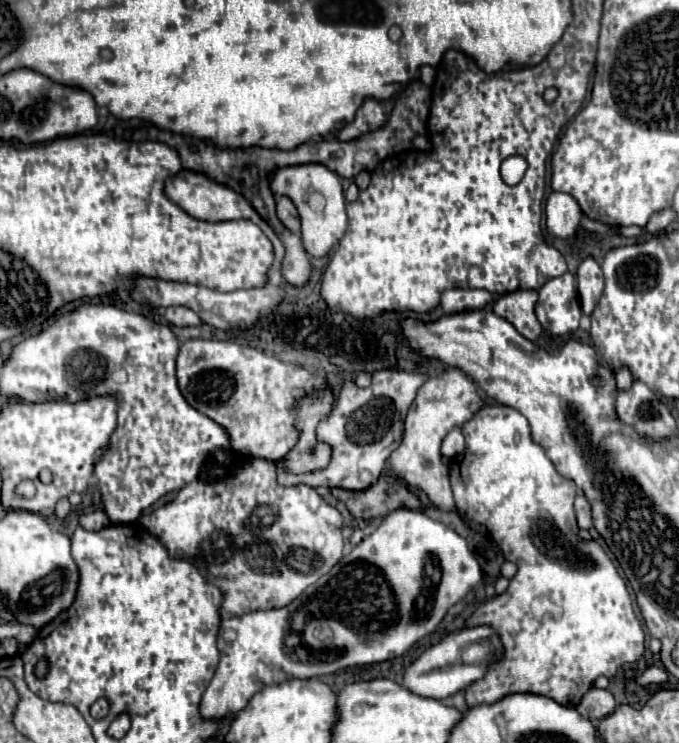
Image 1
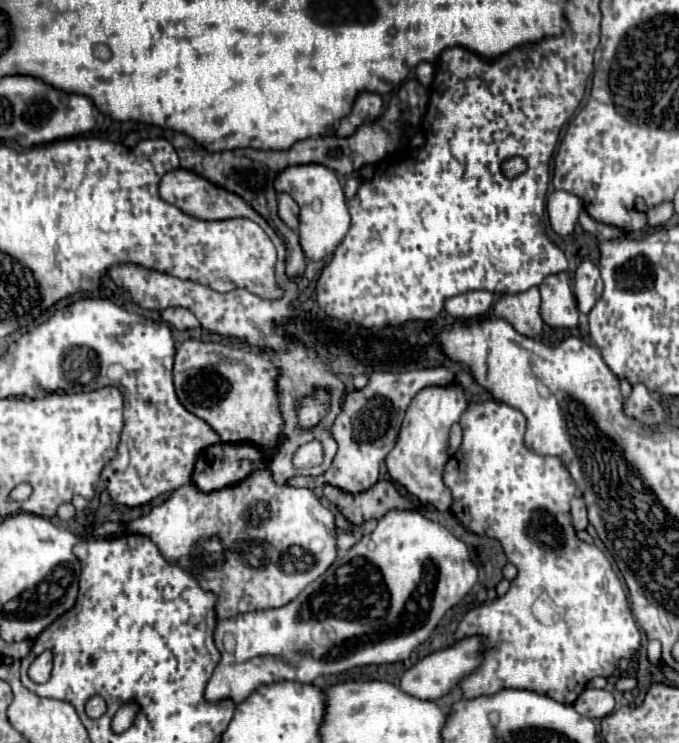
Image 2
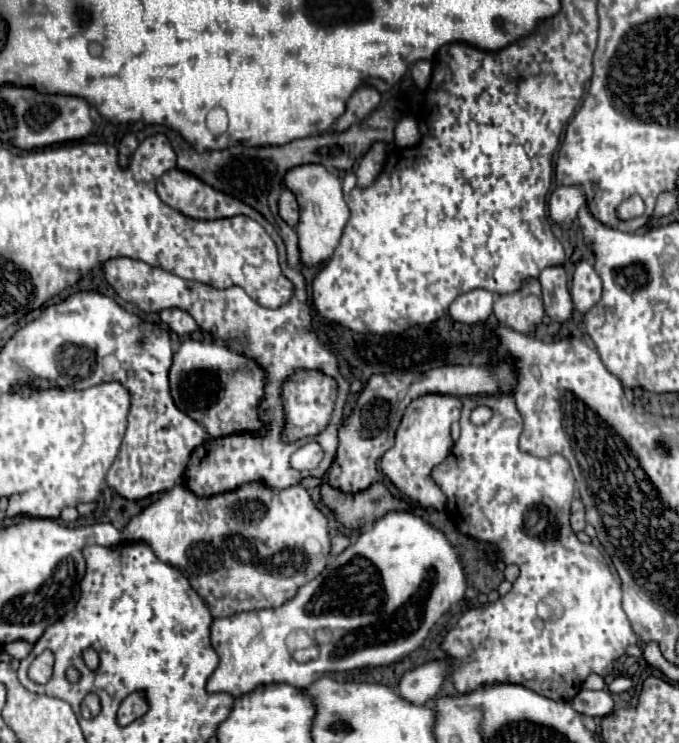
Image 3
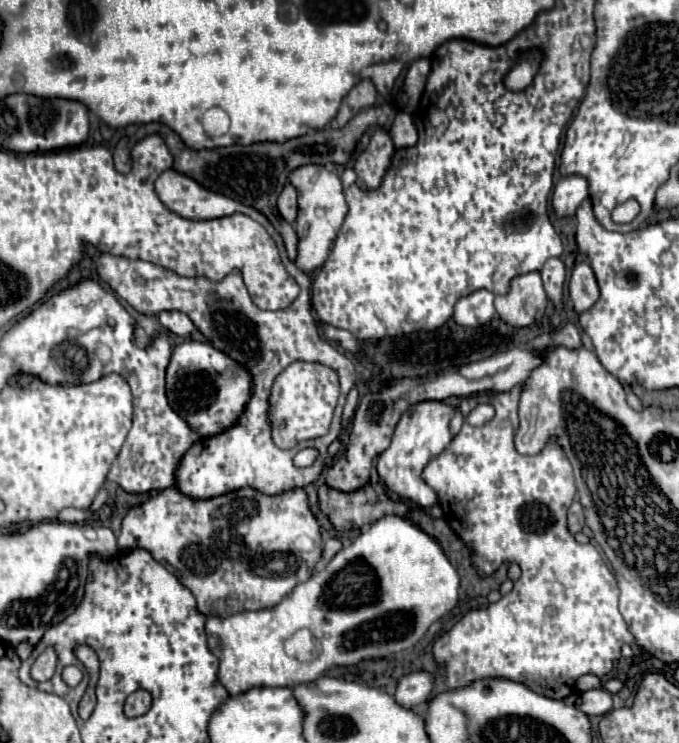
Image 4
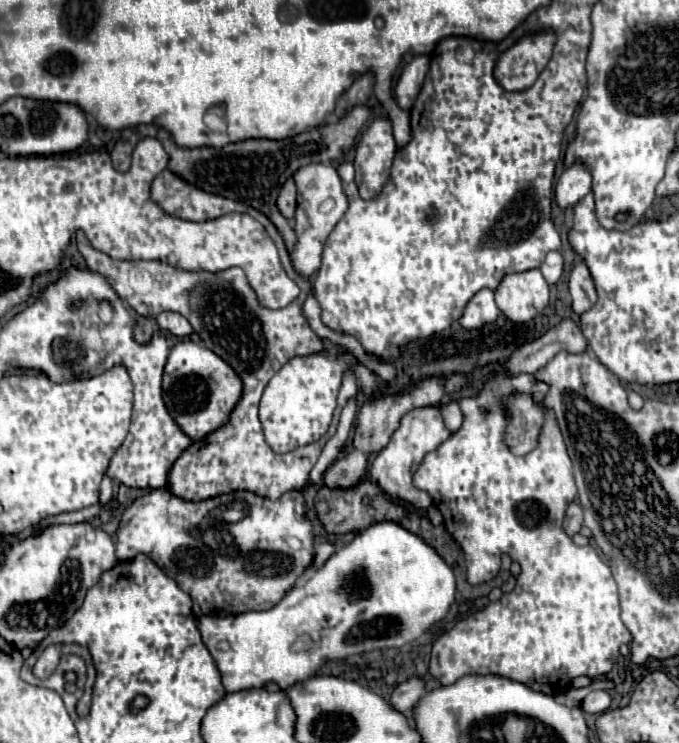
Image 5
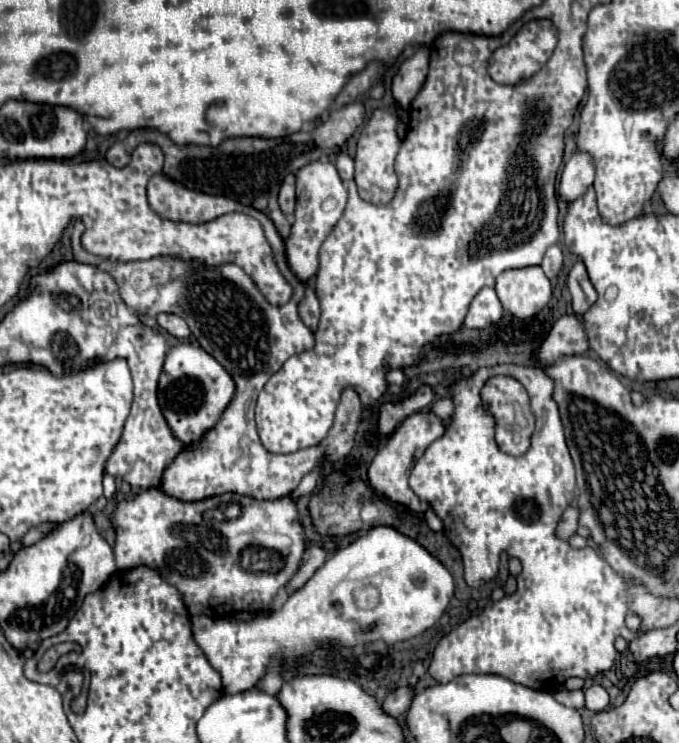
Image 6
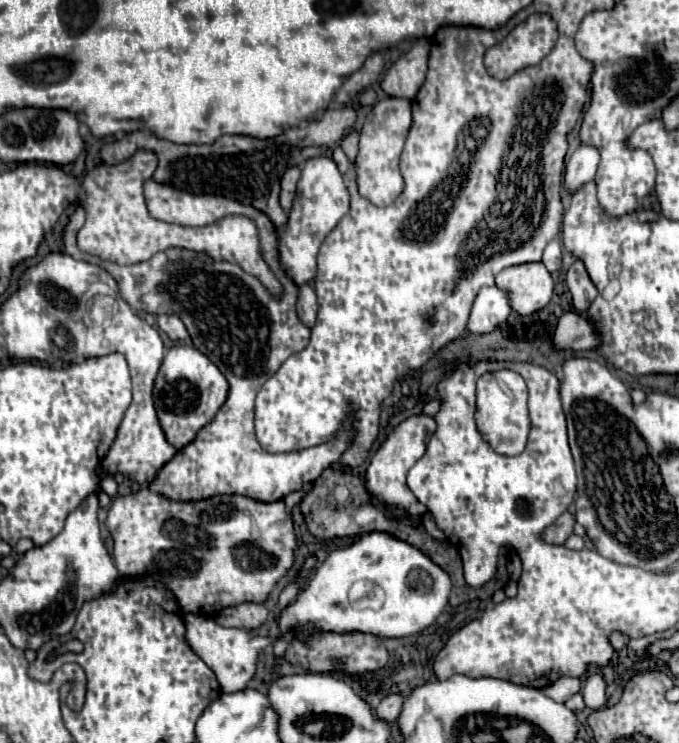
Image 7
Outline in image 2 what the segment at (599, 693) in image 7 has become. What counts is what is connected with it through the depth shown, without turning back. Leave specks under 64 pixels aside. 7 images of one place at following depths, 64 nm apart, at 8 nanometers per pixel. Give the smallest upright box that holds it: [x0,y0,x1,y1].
[574,688,614,718]

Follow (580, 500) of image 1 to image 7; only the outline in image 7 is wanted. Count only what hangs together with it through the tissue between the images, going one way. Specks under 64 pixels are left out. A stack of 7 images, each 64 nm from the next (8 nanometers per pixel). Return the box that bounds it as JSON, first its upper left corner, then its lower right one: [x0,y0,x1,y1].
[542,512,574,544]

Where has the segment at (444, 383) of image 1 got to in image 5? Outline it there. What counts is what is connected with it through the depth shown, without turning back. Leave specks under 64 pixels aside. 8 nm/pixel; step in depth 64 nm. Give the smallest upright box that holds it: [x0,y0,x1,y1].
[370,406,450,508]

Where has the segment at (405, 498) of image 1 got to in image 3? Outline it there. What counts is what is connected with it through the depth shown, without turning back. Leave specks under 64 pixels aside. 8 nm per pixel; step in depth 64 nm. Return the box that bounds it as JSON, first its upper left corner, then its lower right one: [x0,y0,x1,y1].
[320,482,408,528]

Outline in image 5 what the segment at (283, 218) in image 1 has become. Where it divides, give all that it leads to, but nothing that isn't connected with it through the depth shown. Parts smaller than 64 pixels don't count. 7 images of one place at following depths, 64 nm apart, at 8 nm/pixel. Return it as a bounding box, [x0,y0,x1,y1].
[278,178,296,218]

